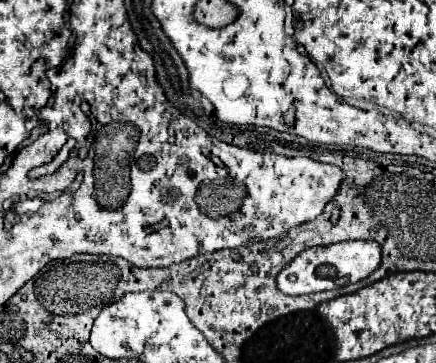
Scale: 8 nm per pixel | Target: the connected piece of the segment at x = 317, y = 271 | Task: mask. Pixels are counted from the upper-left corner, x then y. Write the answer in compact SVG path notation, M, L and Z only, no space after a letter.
M336 242L328 246L314 246L304 252L300 252L278 276L276 286L280 292L288 296L300 296L300 294L312 294L320 290L334 290L348 282L358 282L366 276L370 276L382 260L380 244L378 242Z

